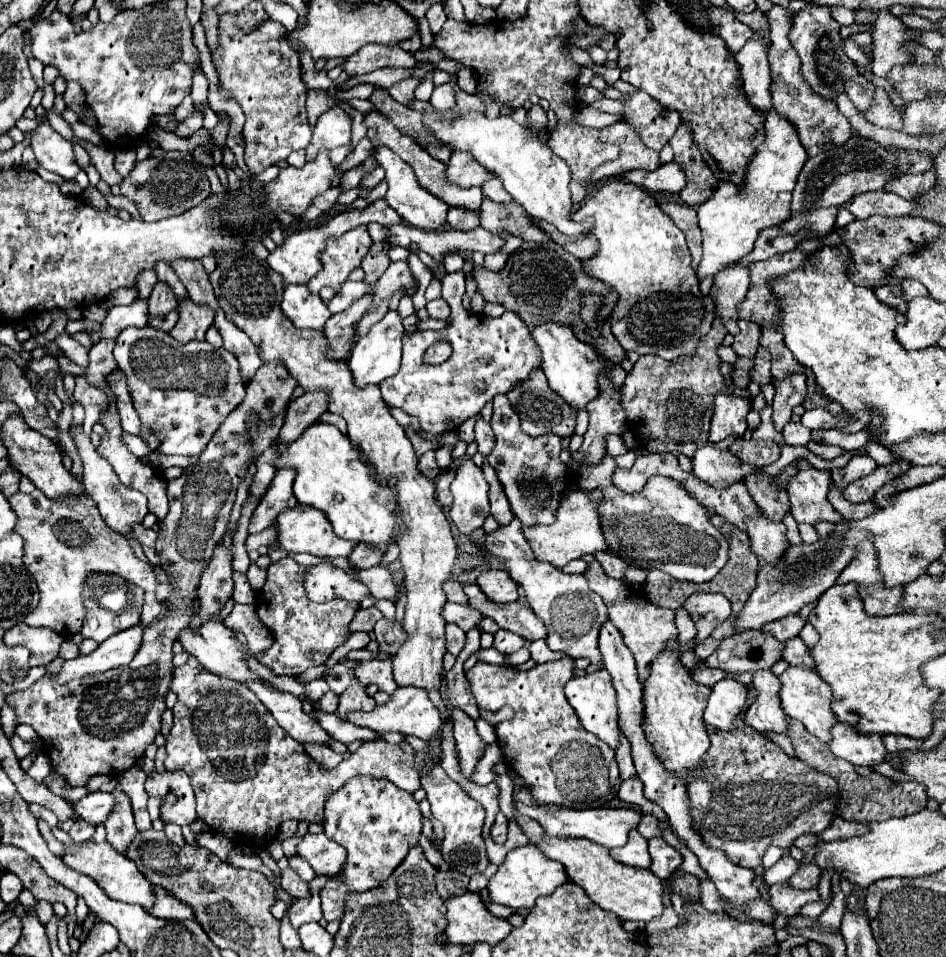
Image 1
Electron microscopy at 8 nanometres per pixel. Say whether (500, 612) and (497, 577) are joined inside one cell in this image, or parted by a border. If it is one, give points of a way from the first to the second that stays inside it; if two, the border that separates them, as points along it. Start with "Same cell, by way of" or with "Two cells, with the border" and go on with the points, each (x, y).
Two cells, with the border (475, 583), (488, 599), (496, 603), (511, 603), (518, 600)

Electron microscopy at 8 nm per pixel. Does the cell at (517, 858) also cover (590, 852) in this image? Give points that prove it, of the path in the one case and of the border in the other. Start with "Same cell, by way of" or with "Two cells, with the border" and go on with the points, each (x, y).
Two cells, with the border (531, 842), (537, 848), (540, 848), (540, 851), (548, 859), (558, 861), (558, 863), (564, 866), (569, 882)

